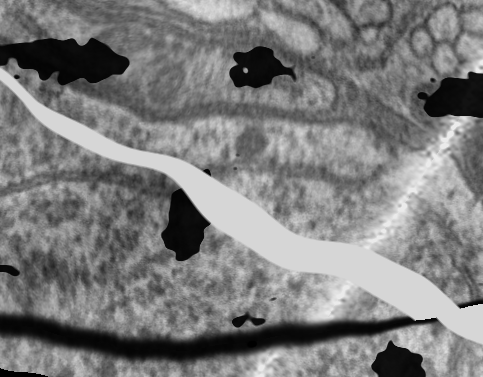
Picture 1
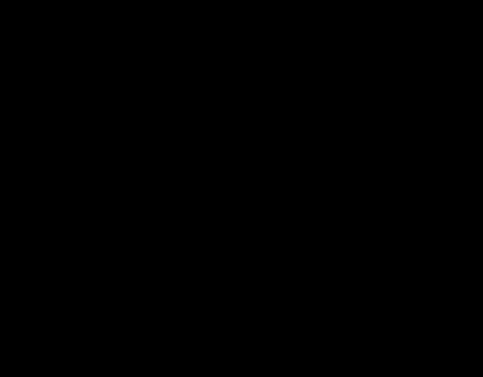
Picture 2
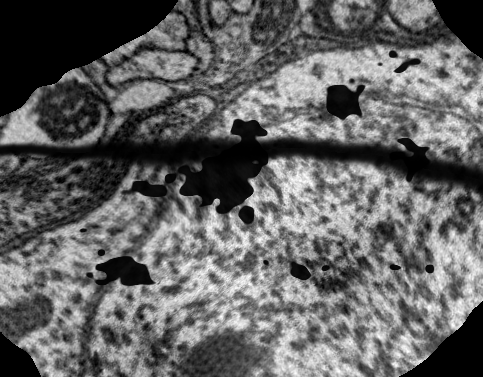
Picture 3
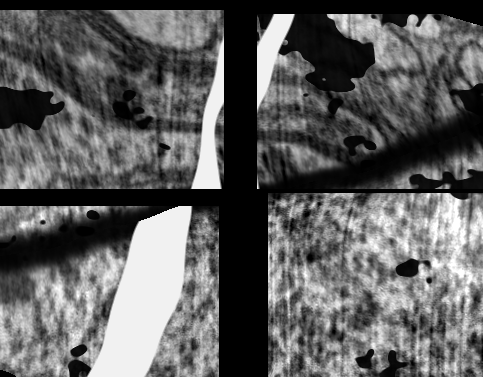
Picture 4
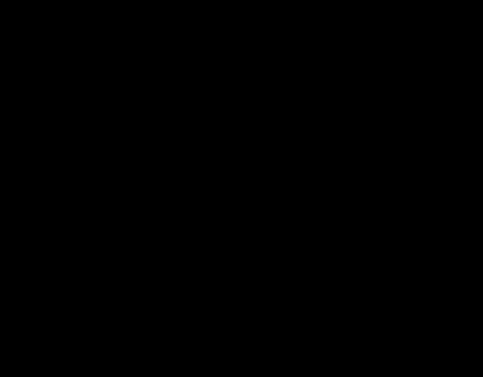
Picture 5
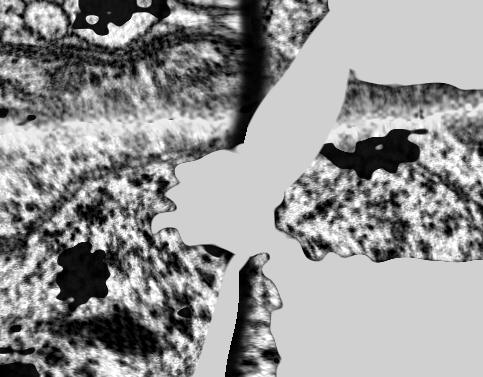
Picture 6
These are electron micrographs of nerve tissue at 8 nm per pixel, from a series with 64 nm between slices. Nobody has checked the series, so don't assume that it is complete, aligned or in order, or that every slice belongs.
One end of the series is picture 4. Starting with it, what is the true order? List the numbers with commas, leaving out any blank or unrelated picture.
4, 6, 1, 3

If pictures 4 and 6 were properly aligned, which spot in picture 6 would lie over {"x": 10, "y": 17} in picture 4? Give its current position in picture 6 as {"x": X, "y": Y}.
{"x": 22, "y": 87}

